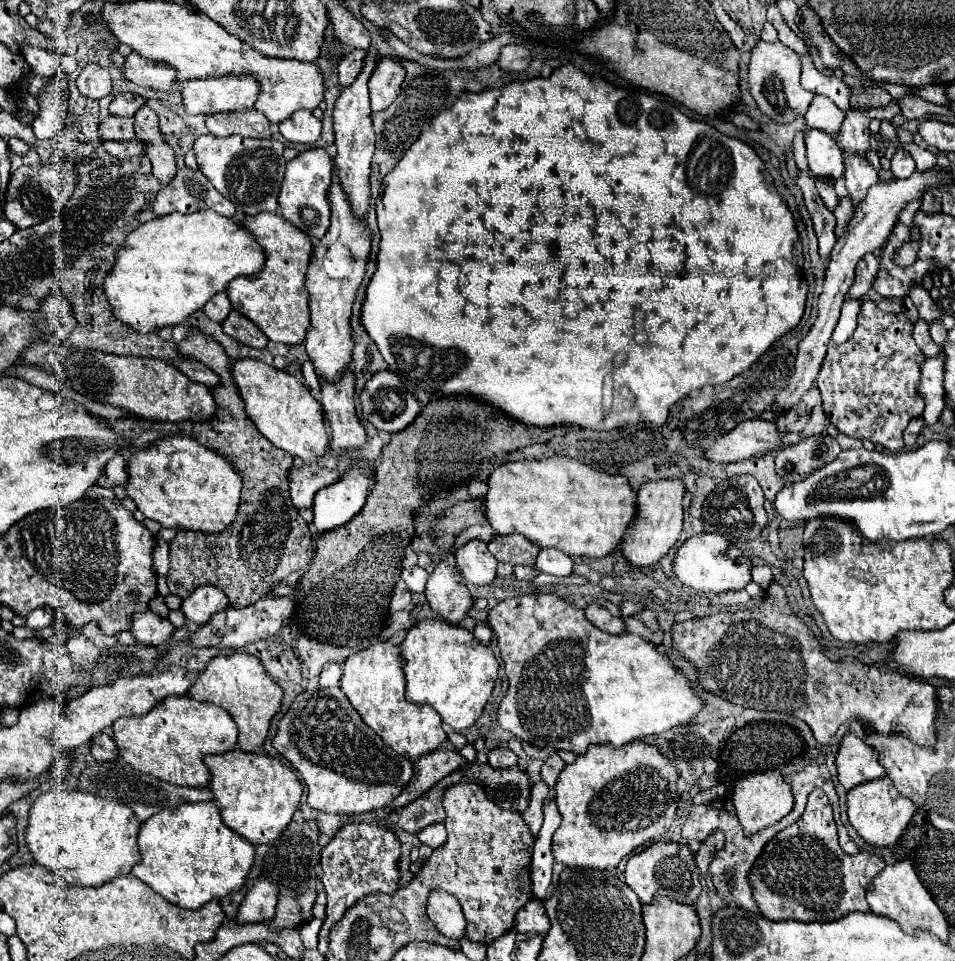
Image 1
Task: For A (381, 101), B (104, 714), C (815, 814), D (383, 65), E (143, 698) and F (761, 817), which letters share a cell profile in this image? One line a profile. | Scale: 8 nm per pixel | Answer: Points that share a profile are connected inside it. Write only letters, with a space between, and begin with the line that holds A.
A D
B E
C
F

